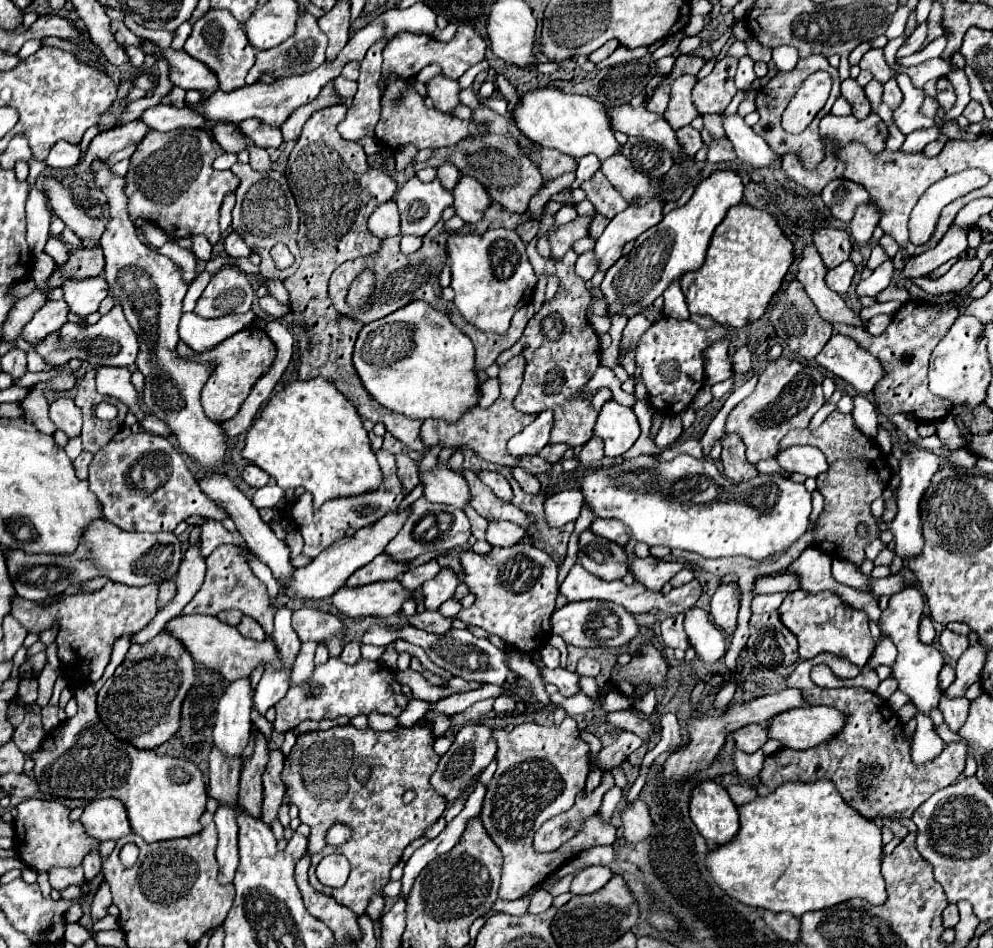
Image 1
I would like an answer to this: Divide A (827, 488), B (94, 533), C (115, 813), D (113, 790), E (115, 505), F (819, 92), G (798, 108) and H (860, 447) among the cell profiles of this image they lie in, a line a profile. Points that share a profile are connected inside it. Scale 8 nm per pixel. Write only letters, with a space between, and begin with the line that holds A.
A H
B
C
D
E
F G

